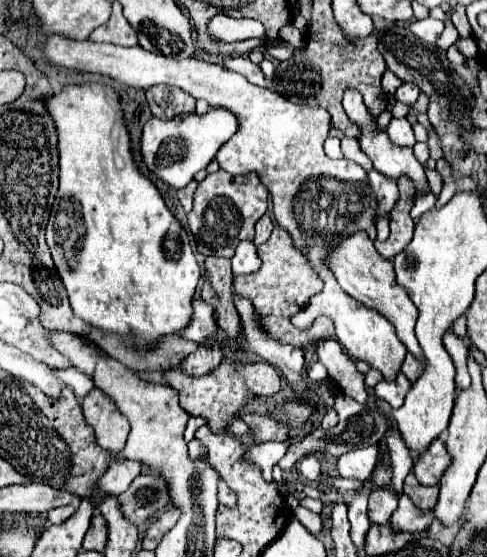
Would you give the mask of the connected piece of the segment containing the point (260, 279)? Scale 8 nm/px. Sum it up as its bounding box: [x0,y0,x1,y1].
[233,227,333,347]

